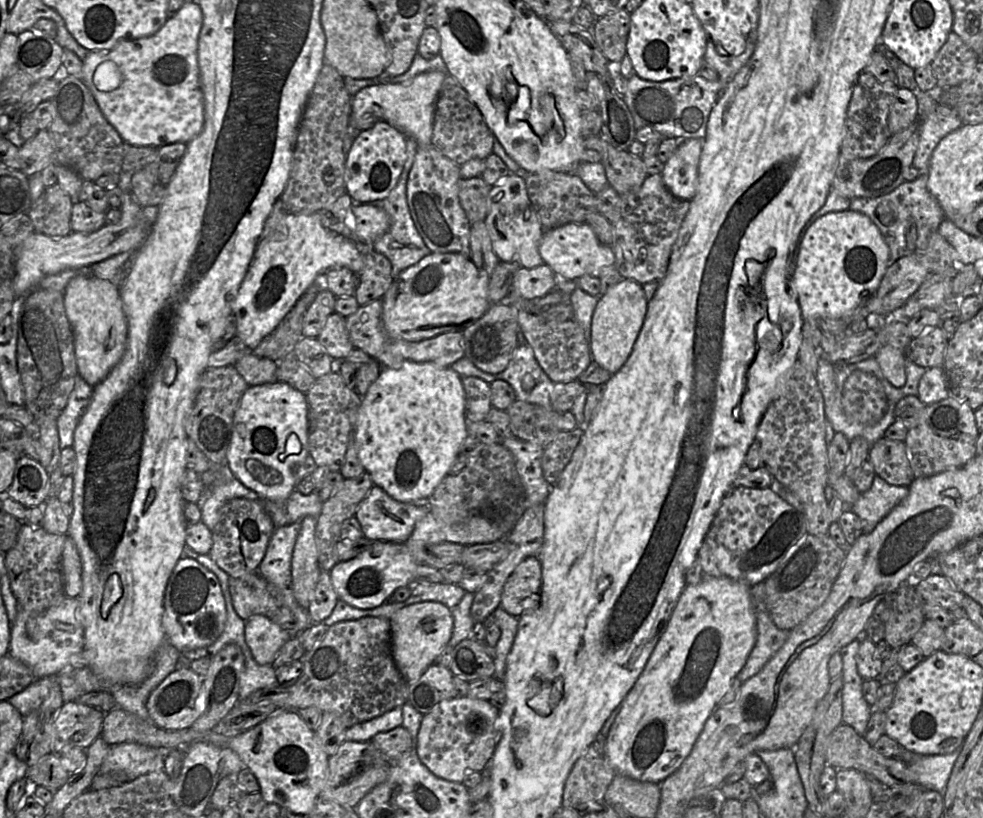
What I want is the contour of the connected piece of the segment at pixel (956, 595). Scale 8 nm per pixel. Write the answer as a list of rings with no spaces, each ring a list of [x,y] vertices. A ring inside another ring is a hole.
[[[930,574],[916,588],[924,602],[936,603],[945,609],[962,607],[965,597],[944,575]]]

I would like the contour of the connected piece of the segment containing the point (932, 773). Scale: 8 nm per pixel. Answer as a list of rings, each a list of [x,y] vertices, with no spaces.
[[[960,748],[944,755],[926,755],[913,763],[907,763],[915,773],[915,782],[928,790],[934,790],[944,795],[947,782],[955,761],[960,754]]]

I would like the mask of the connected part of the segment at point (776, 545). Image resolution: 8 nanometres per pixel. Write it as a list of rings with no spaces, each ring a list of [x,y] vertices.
[[[733,486],[723,498],[699,550],[703,578],[725,577],[748,586],[764,582],[779,566],[787,552],[807,534],[804,514],[783,500],[775,487]]]

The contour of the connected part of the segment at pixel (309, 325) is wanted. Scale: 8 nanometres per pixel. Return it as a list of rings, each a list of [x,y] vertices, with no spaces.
[[[322,289],[308,308],[302,323],[302,335],[317,338],[327,320],[334,313],[337,297],[327,289]]]

